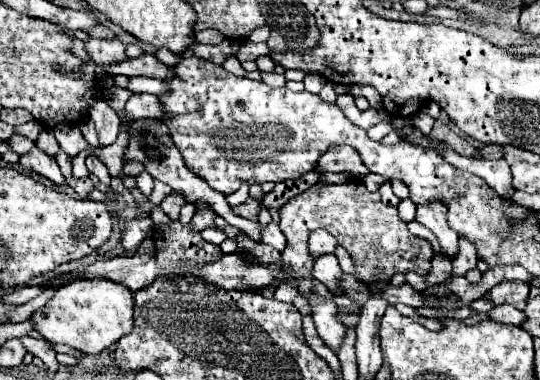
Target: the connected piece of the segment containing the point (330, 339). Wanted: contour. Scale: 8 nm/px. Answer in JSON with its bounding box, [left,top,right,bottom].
[305,292,345,352]

